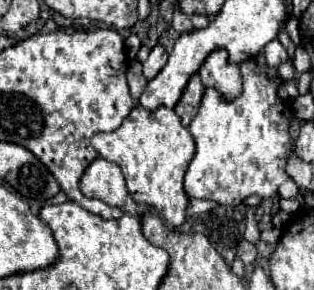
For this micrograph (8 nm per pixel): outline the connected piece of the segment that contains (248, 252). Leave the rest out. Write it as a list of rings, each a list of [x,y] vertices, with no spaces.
[[[242,241],[238,245],[238,257],[244,261],[244,265],[252,265],[254,259],[256,259],[256,247],[248,241]]]

